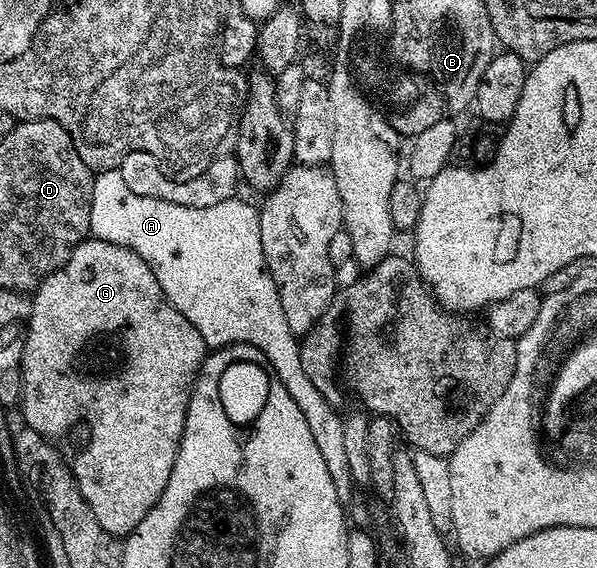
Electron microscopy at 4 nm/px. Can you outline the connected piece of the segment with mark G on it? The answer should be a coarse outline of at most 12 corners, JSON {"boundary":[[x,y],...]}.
{"boundary":[[133,249],[35,290],[19,412],[85,421],[124,539],[159,503],[207,346]]}

